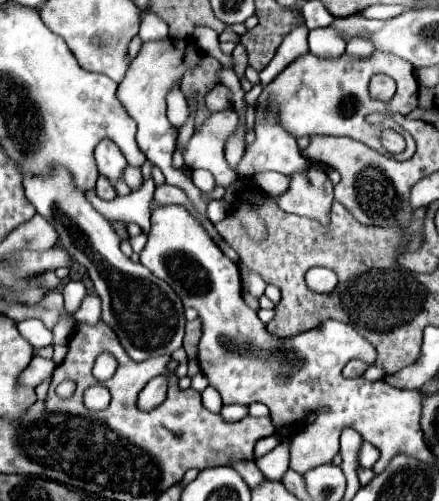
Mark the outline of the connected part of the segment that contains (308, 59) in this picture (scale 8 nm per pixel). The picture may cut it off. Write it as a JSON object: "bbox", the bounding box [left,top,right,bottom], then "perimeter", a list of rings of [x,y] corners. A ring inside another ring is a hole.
{"bbox":[258,50,418,154],"perimeter":[[[374,50],[368,58],[356,58],[342,54],[340,58],[318,58],[312,52],[302,54],[258,98],[258,106],[272,106],[278,114],[280,124],[294,136],[348,136],[366,146],[386,154],[386,148],[380,142],[380,134],[388,126],[368,126],[364,118],[372,112],[392,110],[398,114],[410,114],[418,108],[418,82],[412,70],[412,64],[382,50]],[[374,74],[388,74],[398,84],[398,90],[390,102],[380,102],[370,96],[368,84]]]}

